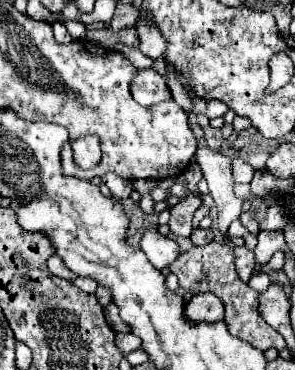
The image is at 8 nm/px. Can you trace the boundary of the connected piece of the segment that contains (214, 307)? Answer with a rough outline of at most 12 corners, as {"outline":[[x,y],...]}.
{"outline":[[210,292],[186,302],[190,322],[224,320],[224,304]]}

